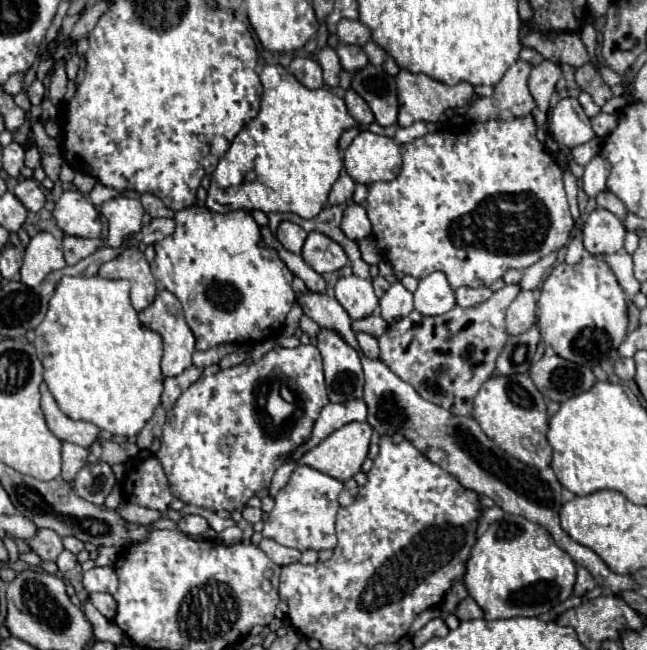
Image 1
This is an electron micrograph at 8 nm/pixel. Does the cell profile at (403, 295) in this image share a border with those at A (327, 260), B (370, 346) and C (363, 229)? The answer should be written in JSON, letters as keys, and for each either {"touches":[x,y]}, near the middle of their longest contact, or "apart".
{"A":"apart","B":"apart","C":"apart"}

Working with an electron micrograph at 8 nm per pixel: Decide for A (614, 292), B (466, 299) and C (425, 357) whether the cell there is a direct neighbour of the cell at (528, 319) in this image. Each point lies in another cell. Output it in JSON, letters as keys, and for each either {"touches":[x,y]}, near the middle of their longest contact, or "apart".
{"A":{"touches":[536,309]},"B":"apart","C":{"touches":[505,313]}}

